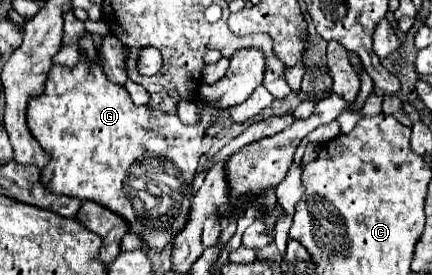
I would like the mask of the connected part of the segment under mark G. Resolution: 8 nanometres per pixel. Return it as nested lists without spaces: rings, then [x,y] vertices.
[[[238,49],[230,59],[230,69],[224,79],[212,85],[200,87],[200,97],[206,99],[212,107],[200,109],[200,125],[184,125],[176,114],[160,113],[150,107],[138,107],[132,103],[124,85],[112,83],[102,69],[102,57],[96,53],[94,59],[88,59],[86,51],[80,51],[80,61],[74,67],[52,65],[46,87],[40,95],[32,97],[28,103],[28,127],[36,141],[52,155],[48,169],[42,173],[42,181],[52,193],[76,197],[80,201],[96,201],[114,213],[126,217],[130,231],[138,233],[150,249],[164,249],[168,241],[176,237],[184,217],[188,217],[188,207],[192,199],[190,183],[198,169],[198,159],[202,155],[200,141],[206,129],[214,123],[216,115],[232,105],[246,101],[258,85],[264,81],[266,57],[260,49]]]

